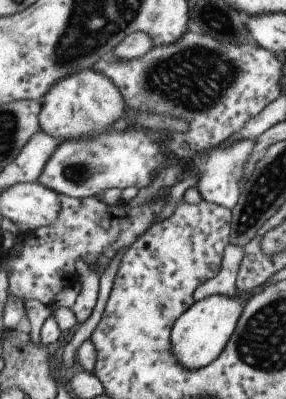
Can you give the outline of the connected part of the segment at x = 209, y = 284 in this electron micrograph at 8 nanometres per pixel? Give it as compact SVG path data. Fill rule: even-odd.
M226 245L223 250L219 271L210 280L195 288L195 302L210 295L234 296L237 291L235 278L241 256L242 250L237 249L234 245Z

